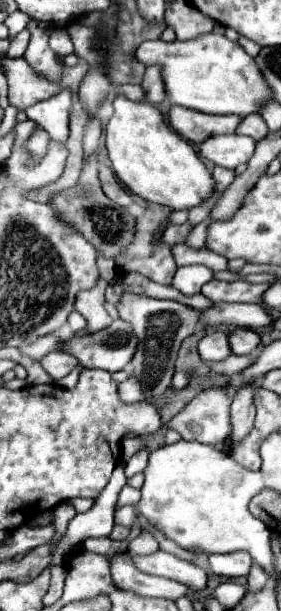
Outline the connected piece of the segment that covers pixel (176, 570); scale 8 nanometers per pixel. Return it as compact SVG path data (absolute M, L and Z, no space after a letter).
M161 549L151 555L143 555L143 557L135 555L133 563L143 573L159 575L159 577L183 583L191 589L205 589L205 585L207 585L207 571L201 565L181 561L175 555L165 553Z

